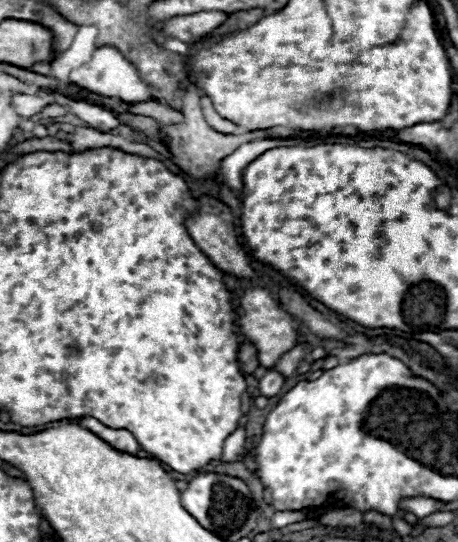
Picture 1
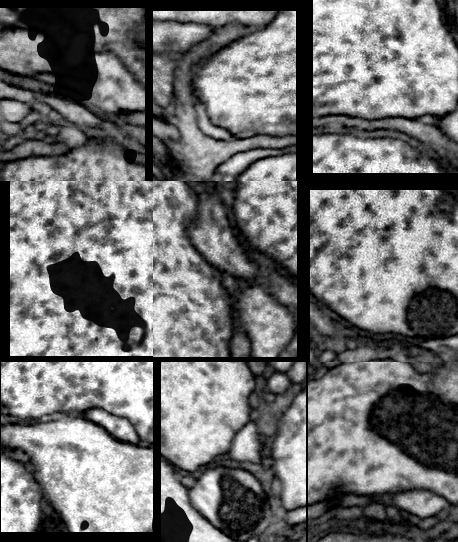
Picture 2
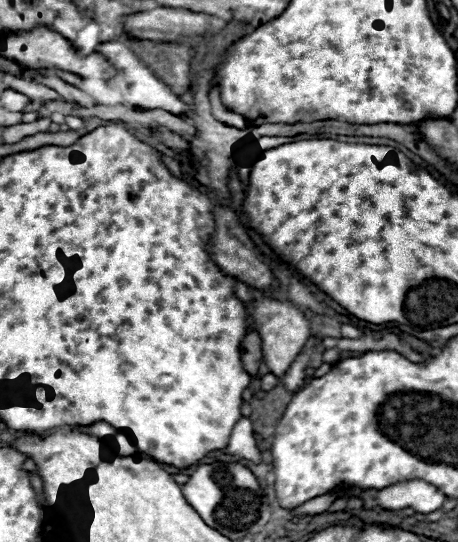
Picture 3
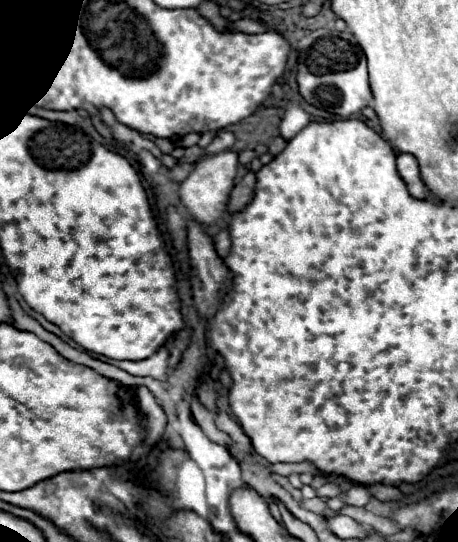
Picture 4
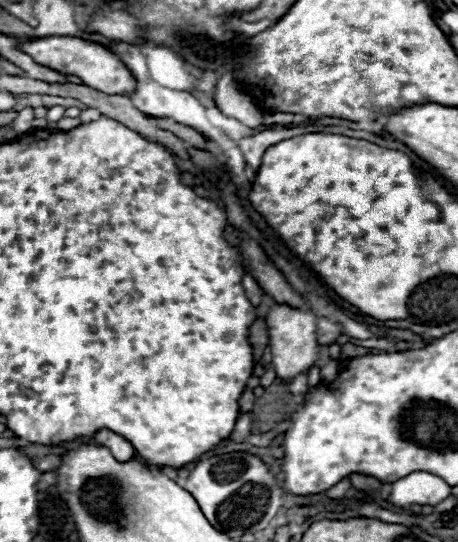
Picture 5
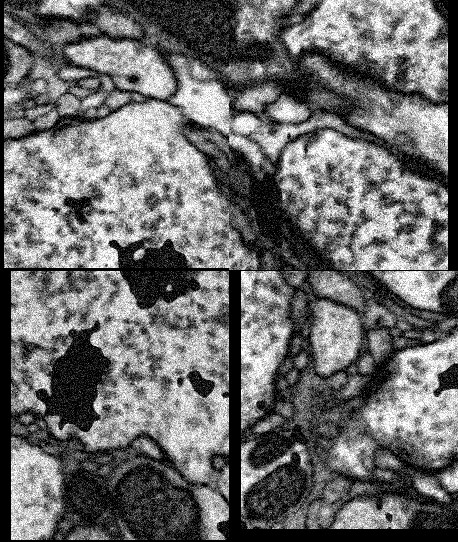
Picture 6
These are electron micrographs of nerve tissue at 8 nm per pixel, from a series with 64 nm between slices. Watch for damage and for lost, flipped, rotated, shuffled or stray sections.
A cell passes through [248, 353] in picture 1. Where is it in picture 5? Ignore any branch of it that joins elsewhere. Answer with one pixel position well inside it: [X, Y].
[259, 334]

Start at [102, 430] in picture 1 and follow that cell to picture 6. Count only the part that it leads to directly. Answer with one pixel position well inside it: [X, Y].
[145, 446]

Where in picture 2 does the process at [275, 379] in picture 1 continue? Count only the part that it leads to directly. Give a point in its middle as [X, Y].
[279, 383]

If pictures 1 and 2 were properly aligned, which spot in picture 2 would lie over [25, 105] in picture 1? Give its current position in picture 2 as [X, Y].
[17, 112]

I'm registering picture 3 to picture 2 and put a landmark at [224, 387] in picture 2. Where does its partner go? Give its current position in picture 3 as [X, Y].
[216, 387]

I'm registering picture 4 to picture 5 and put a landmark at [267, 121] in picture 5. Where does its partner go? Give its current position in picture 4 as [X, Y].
[125, 385]

